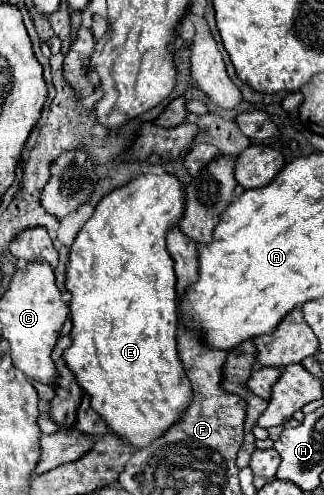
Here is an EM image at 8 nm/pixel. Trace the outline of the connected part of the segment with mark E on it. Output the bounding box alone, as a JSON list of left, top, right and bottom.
[64,173,192,447]

